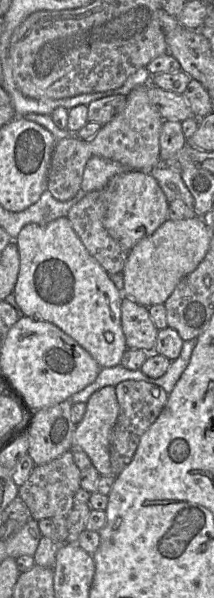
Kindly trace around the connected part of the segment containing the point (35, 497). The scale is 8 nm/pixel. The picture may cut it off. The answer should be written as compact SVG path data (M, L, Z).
M69 450L46 464L35 465L27 480L19 486L18 498L26 504L32 519L66 517L80 488L80 472Z

